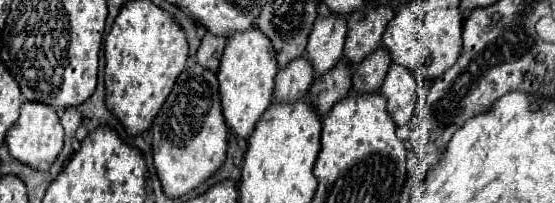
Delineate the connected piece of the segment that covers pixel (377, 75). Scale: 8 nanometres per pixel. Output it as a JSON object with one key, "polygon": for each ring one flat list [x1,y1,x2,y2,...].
{"polygon":[[379,48,377,52,369,54,353,70,353,92,361,94,379,92,389,66,391,66,391,56,385,48]]}

